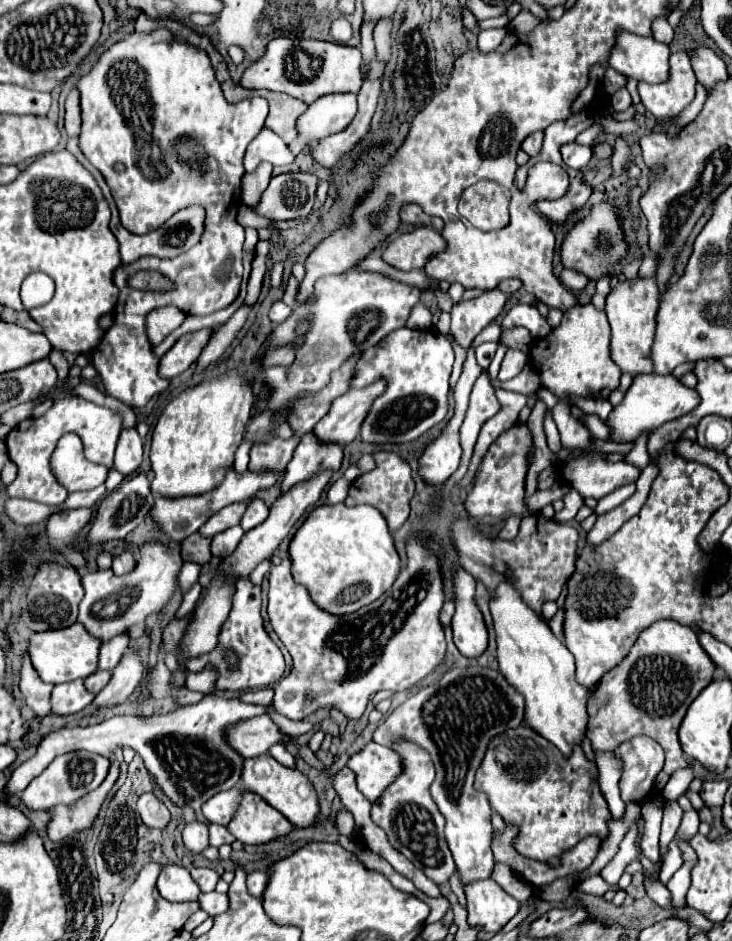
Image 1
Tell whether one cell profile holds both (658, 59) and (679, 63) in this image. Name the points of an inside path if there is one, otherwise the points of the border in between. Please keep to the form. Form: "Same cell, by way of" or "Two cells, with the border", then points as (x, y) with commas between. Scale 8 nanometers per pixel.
Two cells, with the border (639, 82), (646, 82), (649, 84), (660, 84), (669, 81), (669, 56), (671, 54)

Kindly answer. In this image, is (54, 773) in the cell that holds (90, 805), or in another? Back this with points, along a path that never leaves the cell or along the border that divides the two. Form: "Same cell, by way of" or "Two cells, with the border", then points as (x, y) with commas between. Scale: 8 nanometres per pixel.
Two cells, with the border (52, 811), (53, 808), (60, 805), (73, 806), (75, 802), (78, 802), (88, 793), (100, 787), (106, 780), (113, 762)

